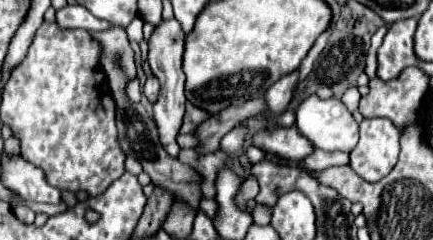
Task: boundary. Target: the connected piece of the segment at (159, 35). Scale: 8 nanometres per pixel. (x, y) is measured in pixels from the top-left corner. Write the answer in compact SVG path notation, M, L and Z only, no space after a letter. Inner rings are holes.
M172 18L172 20L164 20L156 26L152 38L150 38L150 52L148 52L148 62L150 68L156 76L150 76L142 88L144 96L154 104L154 120L158 124L160 130L160 142L164 146L164 150L176 158L180 154L180 146L176 142L176 134L180 130L182 124L182 116L184 116L184 104L186 104L186 94L184 94L184 72L182 72L182 58L184 58L184 42L186 42L186 34L182 32L180 24ZM160 80L160 86L158 86ZM160 90L160 96L158 96Z

